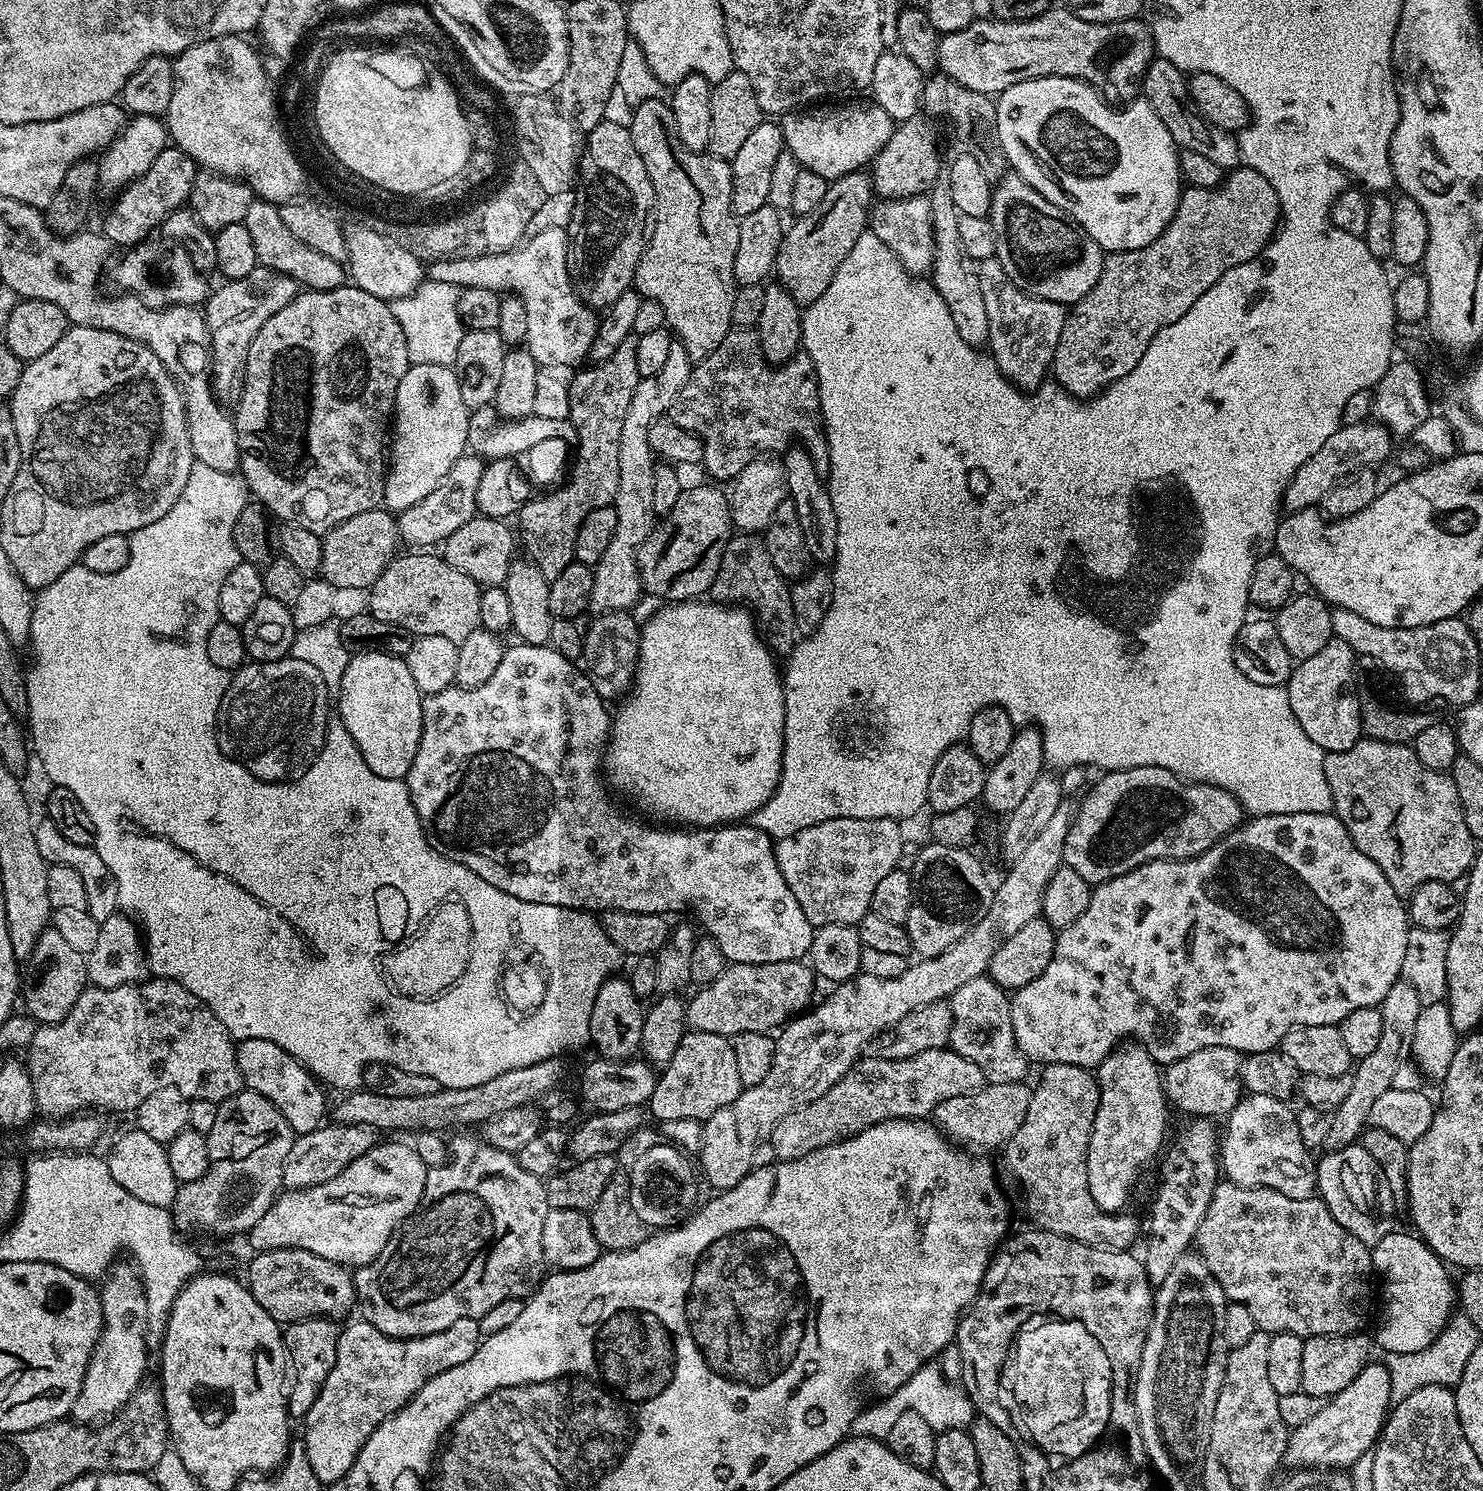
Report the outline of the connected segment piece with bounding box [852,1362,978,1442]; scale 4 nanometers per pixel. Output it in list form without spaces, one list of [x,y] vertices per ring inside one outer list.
[[[932,1362],[923,1364],[905,1384],[898,1386],[894,1394],[876,1401],[875,1404],[869,1404],[852,1423],[852,1432],[858,1436],[869,1436],[871,1440],[877,1442],[887,1441],[890,1426],[894,1426],[898,1414],[906,1414],[906,1410],[914,1410],[914,1414],[928,1417],[930,1426],[937,1434],[955,1428],[967,1429],[977,1415],[978,1409],[963,1387],[959,1383],[951,1384],[950,1381],[944,1380],[943,1374],[935,1368],[936,1366]]]

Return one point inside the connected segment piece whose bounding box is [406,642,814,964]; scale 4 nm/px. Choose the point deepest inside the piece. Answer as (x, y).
(506, 782)

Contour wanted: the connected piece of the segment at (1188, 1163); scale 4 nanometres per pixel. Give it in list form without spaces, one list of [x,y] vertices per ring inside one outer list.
[[[1197,1116],[1187,1122],[1189,1124],[1173,1140],[1171,1137],[1159,1161],[1160,1185],[1157,1186],[1156,1197],[1152,1200],[1148,1224],[1146,1220],[1148,1242],[1144,1246],[1144,1252],[1142,1251],[1142,1259],[1148,1281],[1153,1286],[1166,1282],[1174,1262],[1178,1262],[1178,1258],[1185,1256],[1193,1247],[1198,1226],[1202,1226],[1202,1218],[1206,1218],[1206,1210],[1210,1210],[1214,1190],[1222,1176],[1222,1140],[1218,1135],[1217,1121],[1206,1116]]]

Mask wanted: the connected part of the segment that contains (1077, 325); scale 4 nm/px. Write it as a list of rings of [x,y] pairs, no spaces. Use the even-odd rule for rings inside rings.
[[[1245,164],[1231,169],[1217,188],[1185,187],[1181,191],[1174,218],[1167,224],[1166,230],[1154,242],[1136,251],[1107,253],[1102,275],[1095,283],[1094,290],[1077,304],[1071,305],[1062,326],[1062,338],[1058,338],[1052,359],[1050,372],[1055,383],[1071,396],[1091,398],[1103,392],[1118,378],[1130,374],[1130,370],[1138,366],[1142,354],[1146,354],[1146,346],[1150,346],[1158,330],[1182,318],[1214,282],[1221,280],[1226,271],[1259,256],[1278,231],[1280,213],[1277,191],[1262,174]],[[1075,336],[1078,347],[1084,348],[1089,344],[1088,352],[1076,348],[1072,341]]]

